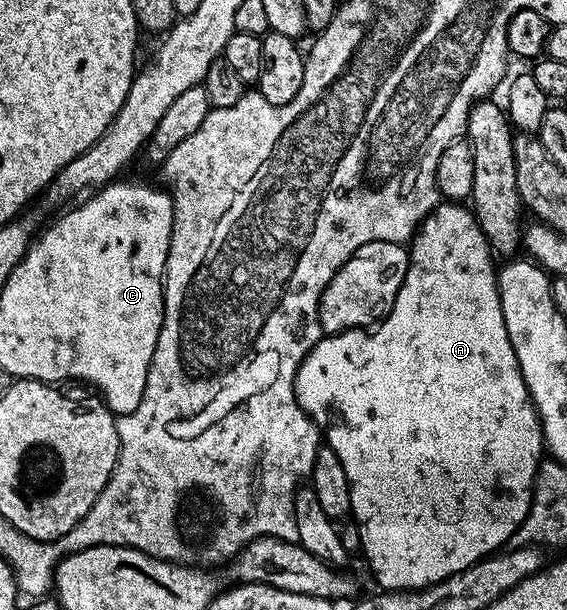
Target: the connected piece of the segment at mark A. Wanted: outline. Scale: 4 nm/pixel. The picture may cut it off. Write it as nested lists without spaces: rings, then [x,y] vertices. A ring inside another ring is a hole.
[[[462,203],[435,205],[409,242],[408,256],[410,266],[406,268],[406,281],[396,295],[394,306],[378,322],[376,328],[370,332],[346,329],[342,333],[323,336],[300,363],[294,380],[298,406],[311,417],[325,444],[336,451],[340,463],[344,463],[344,475],[348,475],[348,487],[352,495],[352,521],[359,527],[362,544],[360,553],[362,557],[366,556],[375,579],[386,591],[427,589],[429,585],[440,583],[478,561],[483,561],[485,557],[497,554],[524,523],[533,499],[538,465],[544,460],[542,420],[538,417],[538,411],[524,383],[516,351],[512,351],[508,327],[504,327],[504,311],[500,307],[498,275],[493,261],[495,258],[492,256],[490,242],[486,240],[486,233],[478,225],[473,212]]]

